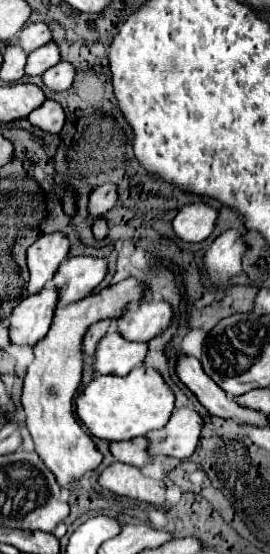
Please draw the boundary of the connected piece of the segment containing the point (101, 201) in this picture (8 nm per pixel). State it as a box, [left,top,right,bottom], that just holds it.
[87,185,117,219]

